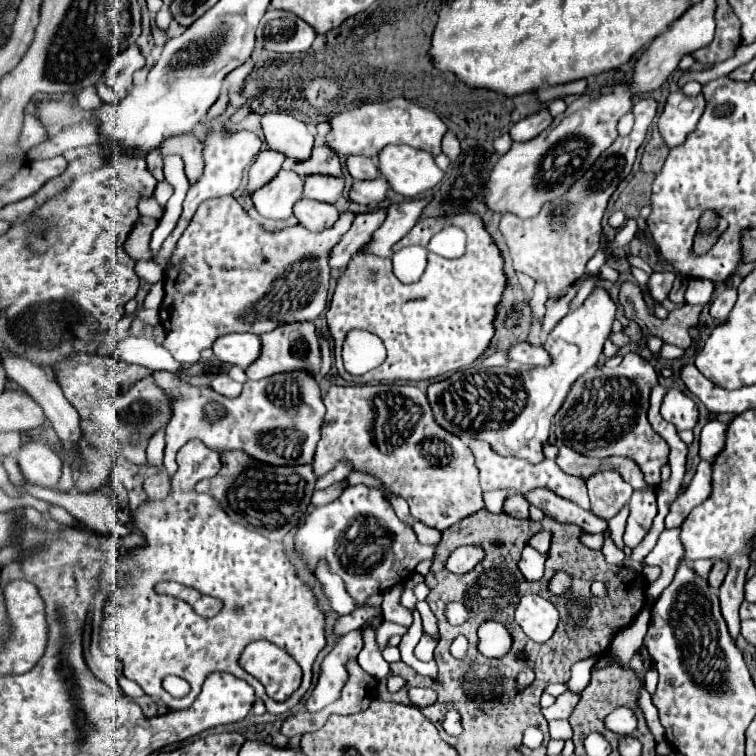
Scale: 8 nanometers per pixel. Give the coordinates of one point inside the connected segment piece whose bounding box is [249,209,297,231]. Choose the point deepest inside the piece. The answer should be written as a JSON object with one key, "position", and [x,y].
{"position":[268,225]}

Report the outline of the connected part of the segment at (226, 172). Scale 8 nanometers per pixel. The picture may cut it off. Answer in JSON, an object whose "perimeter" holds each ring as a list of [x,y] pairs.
{"perimeter":[[[223,123],[219,125],[213,125],[207,129],[205,133],[205,139],[201,141],[203,143],[203,161],[205,161],[205,169],[203,169],[203,175],[199,177],[199,181],[195,185],[189,187],[187,191],[187,197],[183,201],[183,213],[181,213],[181,219],[177,221],[177,227],[173,229],[173,233],[165,239],[161,251],[157,253],[155,257],[155,263],[159,263],[159,267],[163,271],[169,271],[169,267],[173,265],[171,263],[171,255],[175,251],[175,245],[177,245],[177,239],[181,237],[181,233],[187,229],[195,209],[207,201],[207,199],[215,199],[215,197],[225,197],[225,195],[233,195],[239,185],[241,185],[241,179],[243,179],[243,171],[245,167],[257,157],[257,153],[261,151],[261,139],[253,133],[253,131],[229,131]]]}

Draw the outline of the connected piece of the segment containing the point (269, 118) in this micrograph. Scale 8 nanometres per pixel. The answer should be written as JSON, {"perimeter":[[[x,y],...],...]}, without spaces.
{"perimeter":[[[265,113],[263,133],[269,149],[283,153],[287,159],[299,163],[311,157],[315,135],[303,121],[297,121],[289,113]]]}

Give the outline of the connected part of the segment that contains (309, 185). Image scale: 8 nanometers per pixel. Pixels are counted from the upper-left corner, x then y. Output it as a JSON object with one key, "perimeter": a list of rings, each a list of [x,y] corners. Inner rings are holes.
{"perimeter":[[[309,175],[305,179],[303,197],[323,203],[337,203],[337,199],[343,195],[343,189],[345,189],[345,181],[341,177]]]}

